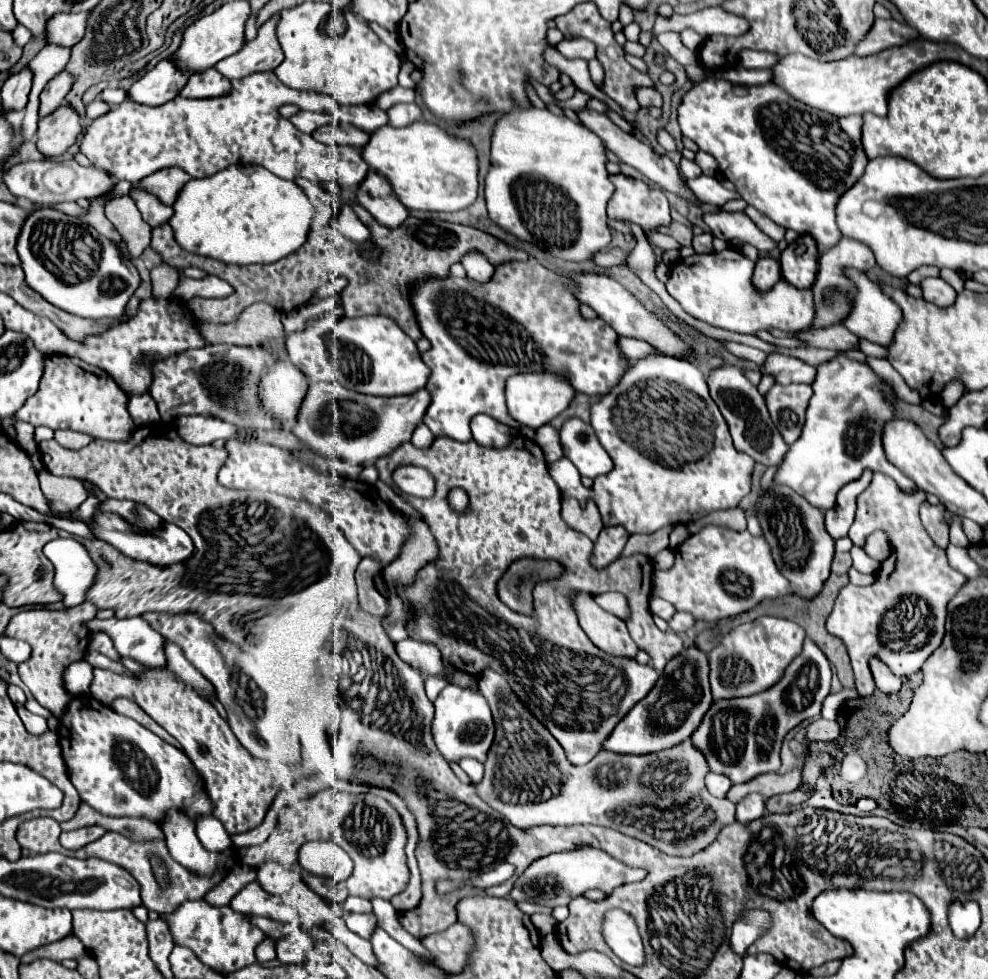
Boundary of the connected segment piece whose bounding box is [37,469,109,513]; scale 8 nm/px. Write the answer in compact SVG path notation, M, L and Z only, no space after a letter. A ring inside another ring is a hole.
M41 469L39 473L39 483L47 499L51 499L51 511L53 513L69 513L77 509L89 495L95 495L99 499L99 505L109 499L105 493L99 489L87 491L87 487L79 479L71 477L61 477L51 474L47 469Z

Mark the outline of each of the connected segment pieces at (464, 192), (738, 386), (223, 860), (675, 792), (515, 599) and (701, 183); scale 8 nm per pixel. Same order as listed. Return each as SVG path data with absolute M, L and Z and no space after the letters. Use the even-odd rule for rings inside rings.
M425 119L415 121L407 127L391 127L385 125L371 133L371 141L363 149L363 159L369 163L371 169L383 173L389 181L393 191L397 193L399 201L407 209L421 209L421 211L461 211L469 207L477 199L477 175L479 175L479 159L475 147L467 139L459 139L449 135L445 129L441 129L435 123L429 123Z
M725 365L721 369L715 369L709 379L707 379L709 391L713 401L717 403L721 415L725 417L735 449L741 453L747 453L749 457L753 457L757 463L763 463L767 467L771 465L779 465L785 457L785 453L789 451L789 445L783 441L781 433L777 431L777 427L773 425L765 399L759 395L757 387L735 367Z
M167 813L167 819L161 821L161 829L165 833L171 857L185 865L189 871L201 875L211 875L213 871L217 871L217 867L225 867L227 871L231 871L235 863L231 857L213 855L203 849L201 843L197 843L193 821L187 817L187 813Z
M481 675L479 691L489 701L497 731L485 761L485 777L477 787L481 799L519 829L533 825L603 825L663 849L667 855L689 857L713 843L723 825L735 821L735 803L717 799L707 791L705 775L709 765L705 755L693 749L691 739L651 755L601 751L587 765L575 767L567 761L557 739L521 705L521 699L513 695L513 689L501 675ZM531 749L543 749L545 753L543 777ZM645 769L649 769L649 775L657 775L657 779L671 779L671 793L657 787L655 795L653 787L639 785Z
M519 559L497 585L497 593L511 609L531 609L531 591L539 579L551 579L563 573L563 567L555 561L543 559Z
M701 175L697 179L687 179L687 185L689 185L689 189L693 189L695 197L699 197L699 201L707 203L707 205L721 207L727 201L740 199L740 195L737 192L725 189L715 177Z

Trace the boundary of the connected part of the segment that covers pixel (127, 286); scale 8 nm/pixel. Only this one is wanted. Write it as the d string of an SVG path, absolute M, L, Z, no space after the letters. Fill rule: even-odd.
M43 207L37 209L29 215L29 219L25 221L19 241L17 241L17 251L19 257L23 261L23 271L25 271L25 281L27 285L37 291L43 299L47 299L51 305L65 309L67 313L73 313L77 317L87 317L87 319L101 319L101 317L121 317L125 311L127 301L131 299L131 295L135 293L135 289L141 283L141 277L135 269L135 265L123 257L119 245L115 245L113 241L109 241L107 237L101 237L93 227L83 225L83 231L95 241L95 251L91 253L97 267L95 271L85 279L79 281L75 285L63 283L59 277L59 251L53 251L53 239L55 237L63 237L63 213L51 209L51 207Z

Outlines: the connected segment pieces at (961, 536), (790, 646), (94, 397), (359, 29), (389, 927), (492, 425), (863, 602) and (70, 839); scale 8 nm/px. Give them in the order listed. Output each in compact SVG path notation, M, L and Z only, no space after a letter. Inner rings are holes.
M955 515L955 521L952 521L949 529L949 545L957 545L957 547L967 547L969 541L961 529L961 517Z
M763 615L745 625L737 625L737 629L729 631L709 653L713 701L755 695L773 687L783 677L787 665L801 653L803 639L805 631L797 623L781 617Z
M51 355L45 359L45 375L37 395L29 397L15 417L3 419L3 427L11 429L15 421L27 421L35 427L45 425L51 429L71 429L93 435L95 439L125 441L135 431L135 423L127 413L127 397L121 387L105 373L85 363L73 361L65 355Z
M301 3L293 9L281 11L277 21L277 39L285 53L283 63L275 69L279 81L291 89L299 91L315 91L325 93L335 99L337 105L373 105L375 99L397 87L397 75L401 67L401 59L395 51L391 51L363 21L357 19L351 11L333 11L329 3Z
M373 897L370 901L379 927L414 954L423 956L432 962L434 961L434 957L423 946L421 939L415 938L402 927L398 917L395 916L397 911L389 901L377 897Z
M475 415L471 421L471 431L473 431L473 439L477 439L479 445L483 447L501 449L513 439L513 429L495 421L489 415Z
M873 473L871 485L857 499L857 515L849 529L851 541L857 547L863 547L865 539L881 529L889 535L891 543L891 555L881 563L875 583L871 587L843 587L835 599L833 613L827 619L827 631L837 635L847 647L855 671L855 687L861 697L871 697L875 691L875 681L869 671L871 655L877 655L899 677L921 669L927 657L943 641L949 599L967 581L949 567L945 551L931 541L921 525L919 507L923 501L923 491L905 495L897 483L883 473ZM909 603L923 605L923 609L909 607Z
M99 825L81 827L81 829L73 829L73 831L61 833L59 843L61 843L65 849L69 849L69 851L77 851L77 849L85 847L87 843L97 841L103 833L105 833L105 829L103 829L103 827L99 827Z

